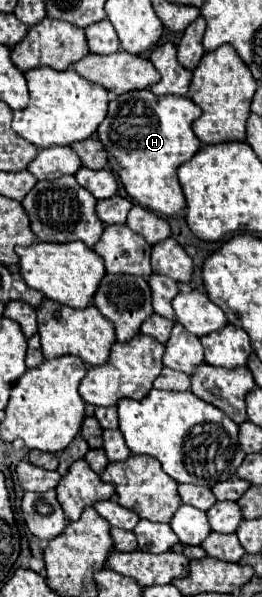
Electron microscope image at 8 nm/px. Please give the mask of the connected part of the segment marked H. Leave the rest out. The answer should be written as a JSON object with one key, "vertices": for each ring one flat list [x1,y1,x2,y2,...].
{"vertices":[[149,89,119,95,109,103,109,113,105,121,99,125,97,135,109,153,109,165,113,167,113,173,117,173,117,177,121,179,129,197,135,203,151,209,153,213,163,213,167,217,177,215,185,209,185,195,181,193,177,169,181,163,189,161,201,147,201,141,193,133,193,121,197,117,201,117,201,107,197,107,191,99,173,95,157,97]]}

